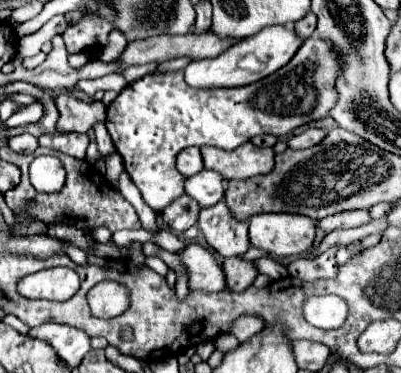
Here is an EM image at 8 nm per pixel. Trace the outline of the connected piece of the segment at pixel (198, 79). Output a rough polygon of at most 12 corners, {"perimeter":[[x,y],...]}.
{"perimeter":[[269,25],[185,67],[191,87],[255,83],[297,53],[291,27]]}

